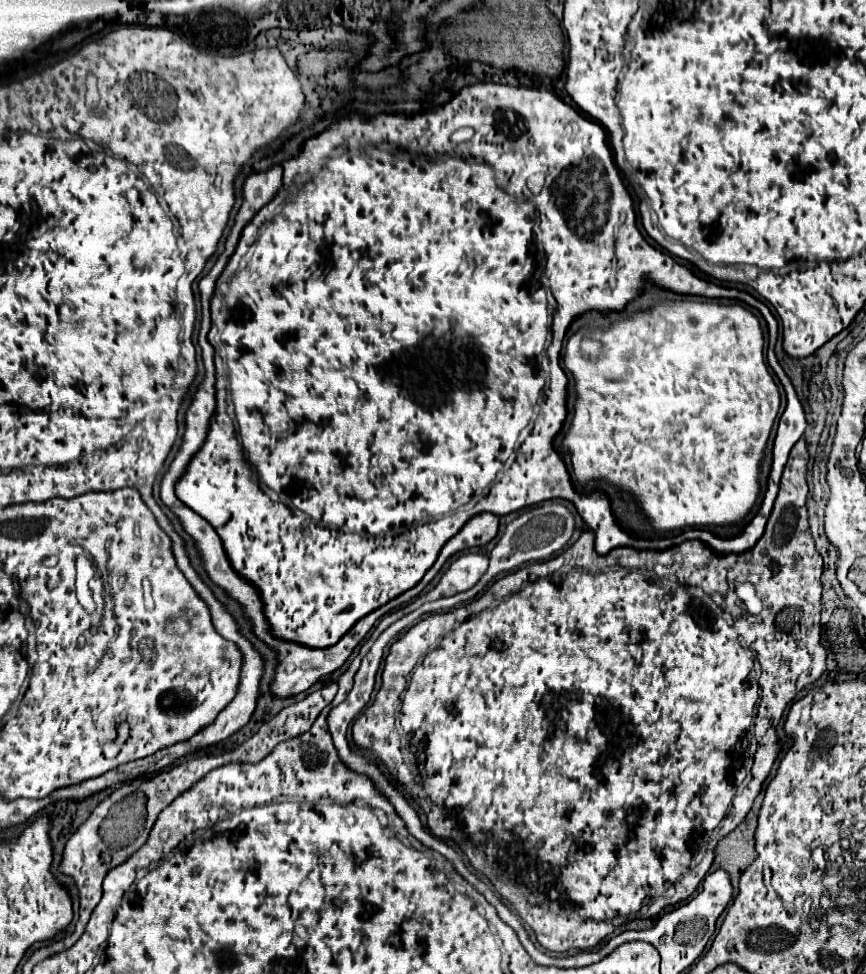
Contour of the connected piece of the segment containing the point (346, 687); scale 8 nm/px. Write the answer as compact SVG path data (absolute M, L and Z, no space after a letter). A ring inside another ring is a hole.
M354 659L354 661L350 663L350 667L348 667L348 669L342 673L342 677L340 677L340 681L338 681L338 683L340 683L338 695L336 695L336 697L334 697L334 701L330 703L332 707L334 707L334 705L338 705L340 701L344 701L344 697L346 697L346 695L348 695L348 691L352 689L354 675L356 675L356 671L358 671L358 667L360 667L360 661L362 661L362 659Z

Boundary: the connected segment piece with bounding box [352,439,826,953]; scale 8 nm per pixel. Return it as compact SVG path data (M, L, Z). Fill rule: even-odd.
M800 439L790 451L790 459L782 473L780 491L764 531L768 535L766 537L768 549L764 559L768 567L762 567L762 571L770 569L770 579L766 577L766 581L770 583L756 585L764 611L762 611L762 621L754 623L754 629L764 631L764 641L754 641L754 653L762 667L760 695L752 651L740 641L736 629L724 623L720 607L716 607L716 603L712 603L708 595L700 595L700 591L688 591L688 587L682 587L682 585L690 585L692 581L696 583L696 577L712 581L716 569L724 569L732 565L732 559L712 555L712 551L708 551L708 547L704 547L704 543L700 541L696 541L696 549L688 549L688 541L684 541L682 545L662 553L614 549L608 555L598 557L594 551L592 531L584 531L572 547L564 549L559 555L544 563L526 565L494 581L480 597L454 611L434 613L426 617L424 621L416 623L406 635L394 641L394 645L390 647L390 653L386 657L386 667L382 673L382 687L374 703L364 709L362 717L358 717L352 727L354 743L362 749L372 749L372 753L386 765L388 773L394 779L398 779L398 783L406 789L412 801L426 813L430 833L444 841L450 839L460 847L460 851L468 857L474 871L484 875L494 885L494 889L502 895L502 899L506 899L518 911L518 915L534 929L536 939L544 949L554 953L568 953L570 949L578 949L578 951L594 949L604 937L612 935L616 927L638 917L654 917L660 913L660 909L674 905L682 899L688 899L698 887L698 883L704 879L708 869L712 867L714 849L718 841L738 827L738 823L750 811L756 795L760 793L762 783L768 777L772 763L780 751L776 743L778 741L776 725L782 719L786 705L796 697L798 691L818 681L818 677L826 669L826 649L820 645L820 631L822 631L820 629L820 591L822 591L820 575L824 563L820 553L814 549L814 541L808 529L806 469L808 469L808 447L806 441ZM610 565L622 565L622 567L612 567L612 571L584 571L586 567L606 569ZM624 567L642 569L642 571L624 571ZM660 575L678 577L678 583L672 579L664 579ZM759 698L758 715L754 719L752 711L755 710ZM752 723L754 723L758 749L750 761L750 769L744 773L744 777L740 777L742 773L738 771L744 769L746 765L744 761L750 757Z

